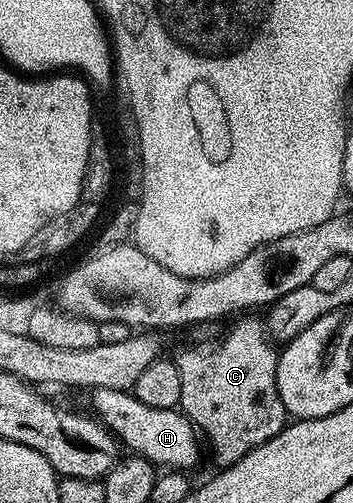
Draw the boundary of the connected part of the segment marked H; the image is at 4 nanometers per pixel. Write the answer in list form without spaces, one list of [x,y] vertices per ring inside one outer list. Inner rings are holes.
[[[96,389],[90,391],[88,397],[98,422],[109,429],[125,450],[127,447],[127,452],[148,460],[158,469],[189,472],[190,467],[197,465],[203,451],[200,435],[181,410],[172,407],[152,409],[152,405],[144,405],[144,401],[137,399],[130,391],[116,389]]]

